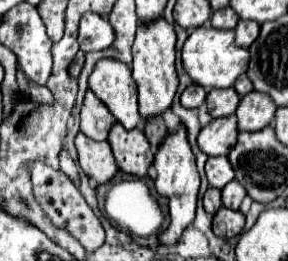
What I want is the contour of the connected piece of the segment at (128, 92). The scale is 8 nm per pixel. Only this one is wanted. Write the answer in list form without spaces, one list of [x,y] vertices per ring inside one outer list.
[[[101,58],[91,76],[89,76],[89,88],[105,102],[105,106],[111,110],[111,114],[127,128],[135,128],[141,120],[139,116],[139,110],[137,110],[137,86],[135,86],[135,80],[131,78],[131,68],[115,58]]]

